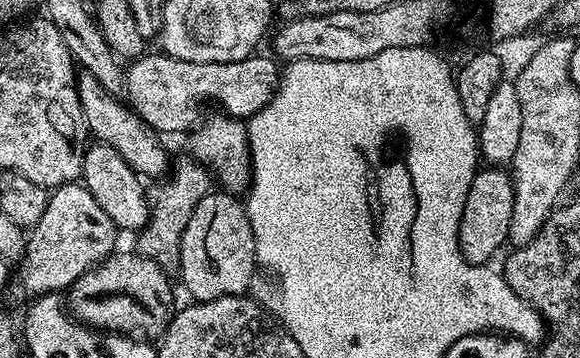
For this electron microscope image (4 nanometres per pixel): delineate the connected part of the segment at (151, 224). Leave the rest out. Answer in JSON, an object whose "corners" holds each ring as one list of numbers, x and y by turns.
{"corners":[[184,155,176,165,174,162,170,166,169,176,163,183,156,193,150,194,151,217,145,227,138,230,137,252,160,265,162,269,175,271,178,270,181,259,181,235,185,235,185,227,189,227,189,218,193,216,193,211,197,211,197,203,201,203,201,199,212,192,213,178,202,163,190,155]]}

